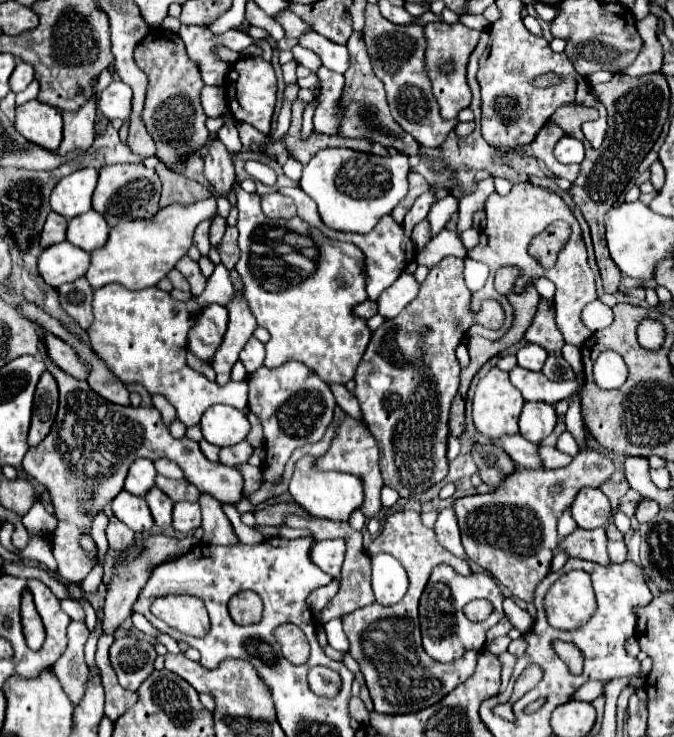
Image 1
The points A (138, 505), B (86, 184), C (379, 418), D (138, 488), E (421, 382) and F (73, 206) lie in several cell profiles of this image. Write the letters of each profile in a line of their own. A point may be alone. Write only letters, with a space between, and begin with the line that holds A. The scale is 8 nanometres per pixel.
A
B F
C E
D

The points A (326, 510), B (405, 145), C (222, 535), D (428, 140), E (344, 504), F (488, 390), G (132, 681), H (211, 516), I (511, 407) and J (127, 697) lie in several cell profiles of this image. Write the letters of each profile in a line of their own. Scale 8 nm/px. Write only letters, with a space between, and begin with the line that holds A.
A E
B
C H
D
F I
G
J

